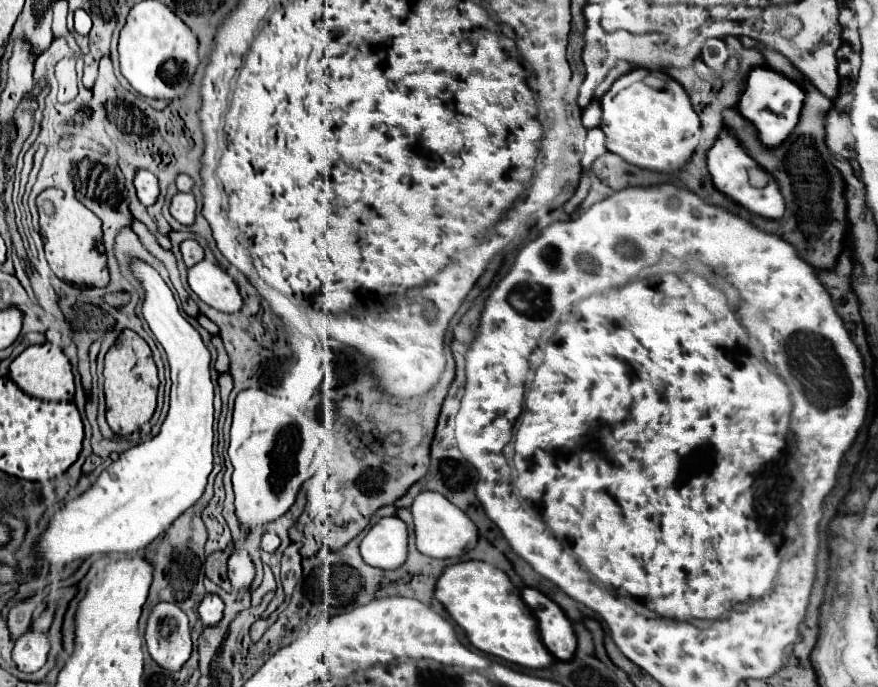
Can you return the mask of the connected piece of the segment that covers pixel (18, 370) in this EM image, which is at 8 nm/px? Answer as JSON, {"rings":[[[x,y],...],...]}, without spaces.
{"rings":[[[53,343],[27,347],[19,357],[13,359],[9,367],[9,377],[17,383],[17,387],[21,387],[31,397],[47,399],[47,401],[73,401],[75,387],[73,387],[71,365],[65,353]]]}

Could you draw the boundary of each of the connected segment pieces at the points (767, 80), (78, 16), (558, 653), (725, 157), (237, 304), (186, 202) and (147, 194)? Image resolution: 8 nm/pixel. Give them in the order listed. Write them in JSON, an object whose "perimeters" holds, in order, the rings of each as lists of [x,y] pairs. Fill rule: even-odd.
{"perimeters":[[[[757,67],[749,73],[747,89],[741,95],[737,111],[741,113],[743,119],[753,123],[753,127],[757,129],[759,143],[767,149],[773,149],[773,147],[779,147],[797,125],[803,99],[805,99],[805,93],[797,83],[767,67]]],[[[77,9],[75,11],[75,31],[79,35],[87,35],[89,29],[91,29],[91,17],[83,9]]],[[[525,587],[521,591],[521,597],[523,597],[525,605],[537,617],[541,641],[553,653],[553,657],[559,661],[573,659],[577,639],[575,639],[571,621],[565,617],[561,607],[533,587]]],[[[727,129],[721,131],[715,145],[709,149],[707,165],[709,165],[709,173],[711,173],[711,179],[713,179],[713,185],[717,187],[717,191],[721,191],[723,195],[727,195],[729,199],[733,199],[735,203],[739,203],[741,207],[745,207],[747,211],[751,211],[755,215],[761,215],[767,219],[781,219],[781,215],[785,211],[785,201],[779,193],[777,181],[771,179],[763,189],[753,187],[749,183],[749,169],[757,167],[757,163],[747,155],[747,151],[739,145],[739,141]]],[[[201,261],[187,269],[191,291],[213,309],[235,313],[241,309],[241,295],[235,281],[213,261]]],[[[179,191],[171,199],[171,215],[181,223],[181,225],[191,225],[195,221],[195,197],[189,191]]],[[[137,169],[135,171],[135,179],[133,179],[137,197],[143,205],[153,205],[157,195],[159,195],[159,187],[157,187],[157,177],[145,169]]]]}

